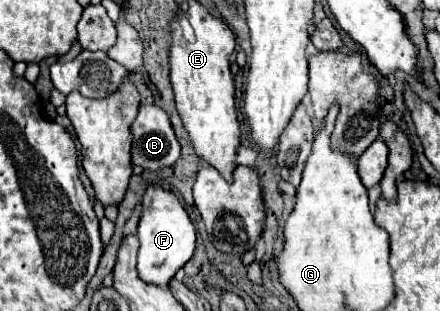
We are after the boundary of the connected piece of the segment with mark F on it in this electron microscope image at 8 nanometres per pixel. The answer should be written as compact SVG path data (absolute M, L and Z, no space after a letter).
M152 185L146 189L142 199L142 217L138 223L138 271L146 283L168 287L170 279L182 269L194 253L196 245L196 229L180 205L178 197L172 191L164 191L160 185Z

